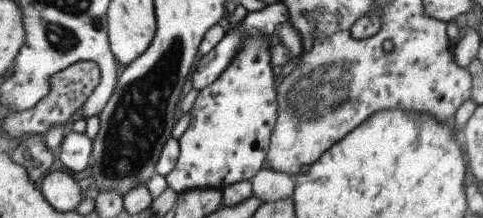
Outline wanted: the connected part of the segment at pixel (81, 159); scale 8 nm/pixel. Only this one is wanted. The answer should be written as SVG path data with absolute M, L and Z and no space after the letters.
M72 131L64 137L60 149L60 161L72 170L72 172L82 172L91 165L93 153L93 140L85 133Z

